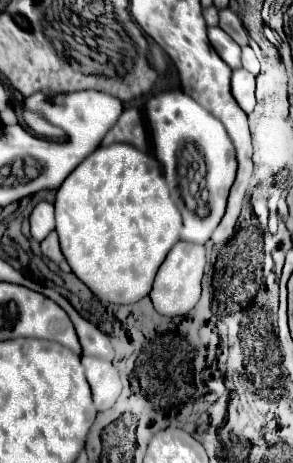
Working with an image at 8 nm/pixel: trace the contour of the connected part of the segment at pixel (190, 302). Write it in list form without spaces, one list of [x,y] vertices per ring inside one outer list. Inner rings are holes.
[[[190,242],[174,244],[158,270],[154,288],[150,292],[156,312],[160,312],[162,316],[184,316],[186,312],[190,312],[200,298],[200,280],[202,280],[204,264],[206,264],[204,246],[190,244]]]

